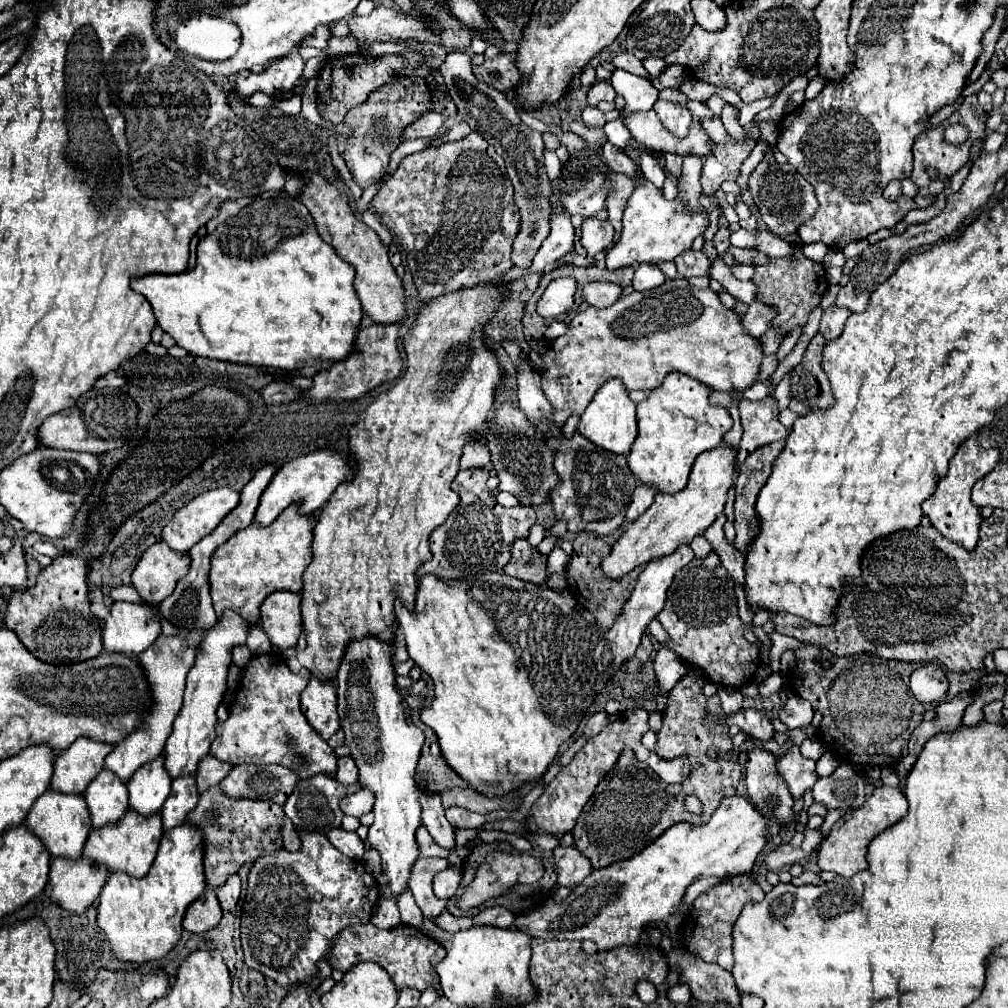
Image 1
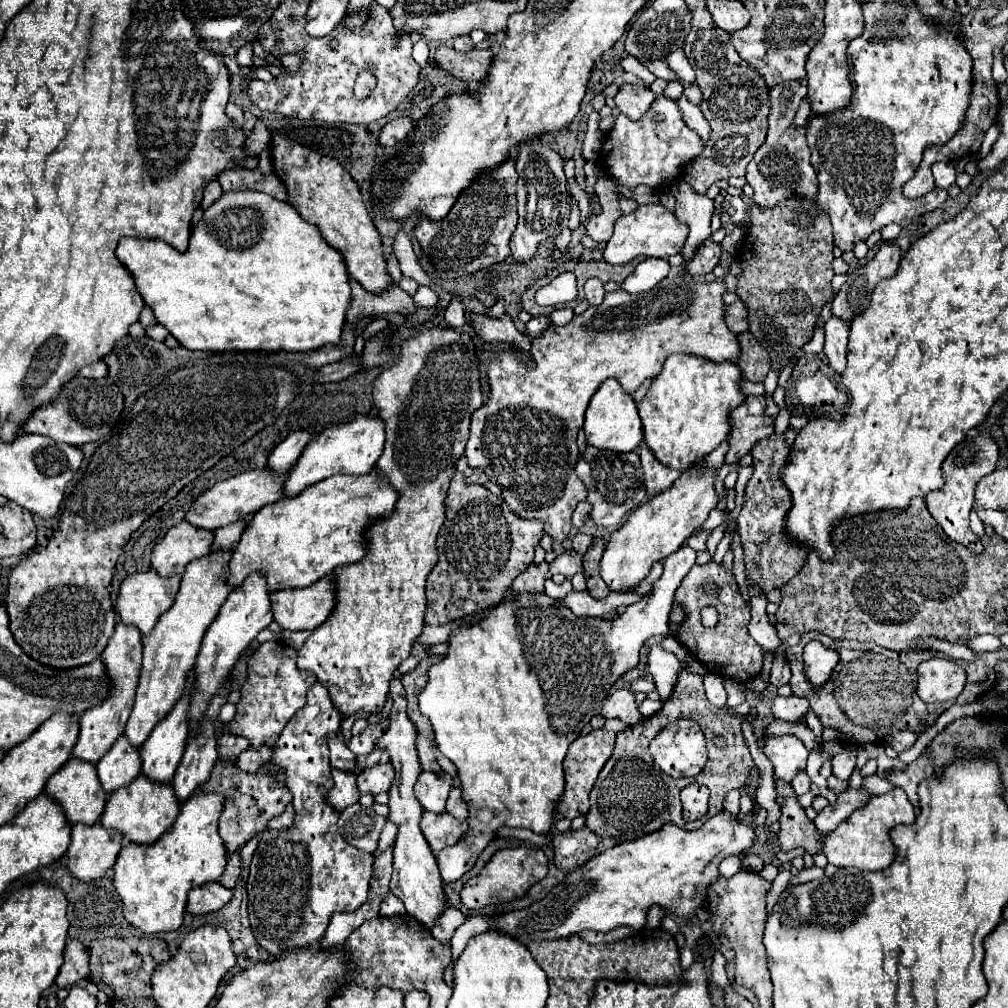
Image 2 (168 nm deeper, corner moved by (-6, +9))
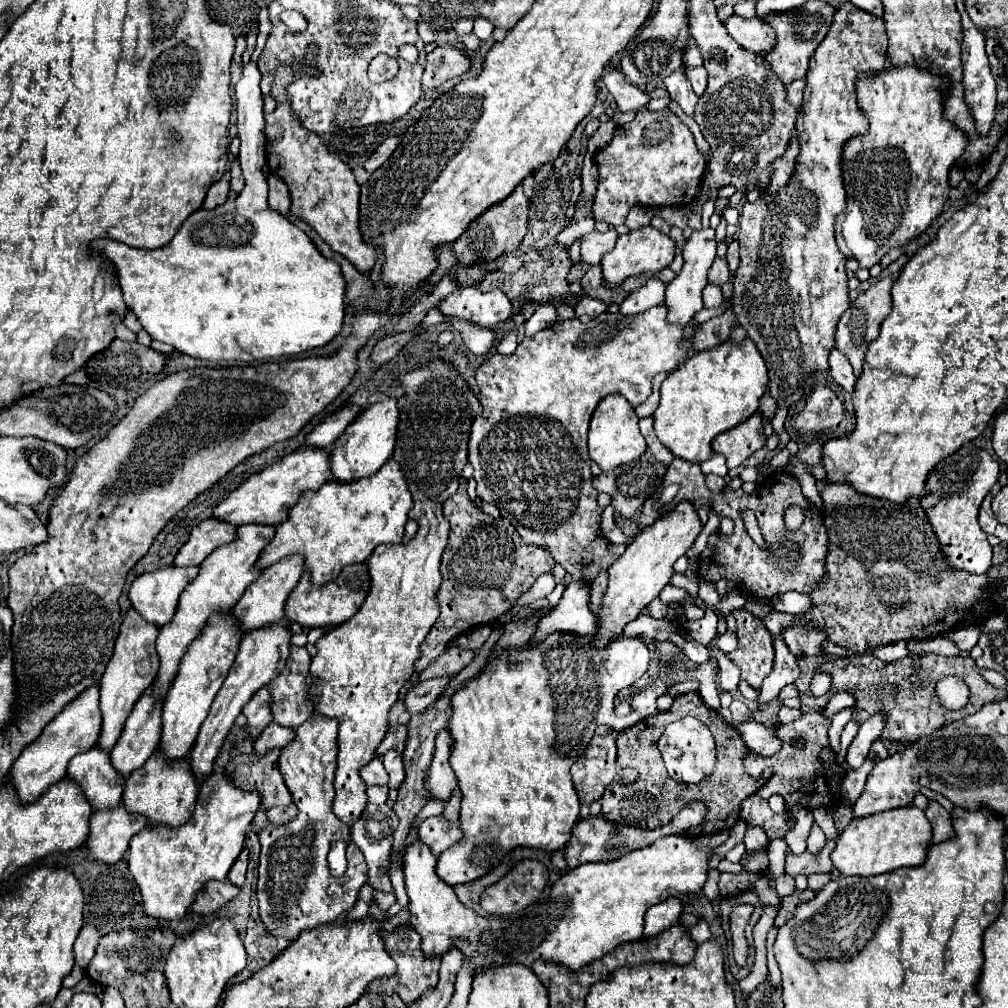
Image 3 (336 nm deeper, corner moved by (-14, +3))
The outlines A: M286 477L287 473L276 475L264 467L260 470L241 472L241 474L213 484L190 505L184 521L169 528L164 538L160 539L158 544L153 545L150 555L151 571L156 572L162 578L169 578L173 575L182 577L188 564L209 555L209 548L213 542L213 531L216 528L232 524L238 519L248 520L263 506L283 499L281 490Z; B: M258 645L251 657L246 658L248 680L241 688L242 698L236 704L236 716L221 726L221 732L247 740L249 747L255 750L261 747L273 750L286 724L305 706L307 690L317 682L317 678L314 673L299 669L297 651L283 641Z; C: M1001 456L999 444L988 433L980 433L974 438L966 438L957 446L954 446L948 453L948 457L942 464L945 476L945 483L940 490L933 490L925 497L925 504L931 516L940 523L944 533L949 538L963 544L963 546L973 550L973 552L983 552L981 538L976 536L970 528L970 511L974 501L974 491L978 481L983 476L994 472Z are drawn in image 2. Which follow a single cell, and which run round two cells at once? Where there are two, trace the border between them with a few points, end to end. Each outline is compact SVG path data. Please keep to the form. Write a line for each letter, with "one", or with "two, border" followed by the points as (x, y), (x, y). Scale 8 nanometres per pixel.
A: two, border (184, 521), (189, 522), (193, 526), (212, 531)
B: one
C: one

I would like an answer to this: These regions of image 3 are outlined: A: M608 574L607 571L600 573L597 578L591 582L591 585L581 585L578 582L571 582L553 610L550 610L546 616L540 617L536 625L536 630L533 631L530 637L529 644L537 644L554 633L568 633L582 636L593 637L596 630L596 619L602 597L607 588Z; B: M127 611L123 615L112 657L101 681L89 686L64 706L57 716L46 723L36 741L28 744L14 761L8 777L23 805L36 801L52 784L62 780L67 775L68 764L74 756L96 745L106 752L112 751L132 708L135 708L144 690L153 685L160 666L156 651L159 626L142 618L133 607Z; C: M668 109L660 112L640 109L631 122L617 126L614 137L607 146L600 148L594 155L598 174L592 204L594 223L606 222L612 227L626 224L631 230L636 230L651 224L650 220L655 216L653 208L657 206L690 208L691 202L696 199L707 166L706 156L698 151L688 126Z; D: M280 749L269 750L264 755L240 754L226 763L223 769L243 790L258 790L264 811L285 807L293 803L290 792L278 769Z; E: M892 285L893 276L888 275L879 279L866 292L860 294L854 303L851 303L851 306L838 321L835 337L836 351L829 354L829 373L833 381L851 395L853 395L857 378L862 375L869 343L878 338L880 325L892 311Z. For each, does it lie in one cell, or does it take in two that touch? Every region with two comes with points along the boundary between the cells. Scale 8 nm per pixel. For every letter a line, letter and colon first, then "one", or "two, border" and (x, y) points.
A: two, border (589, 585), (587, 605), (596, 615)
B: two, border (101, 681), (98, 700), (102, 723), (97, 744)
C: two, border (652, 208), (643, 205), (633, 207), (628, 212), (624, 220), (625, 223)
D: one
E: two, border (835, 351), (840, 352), (847, 360), (856, 379)

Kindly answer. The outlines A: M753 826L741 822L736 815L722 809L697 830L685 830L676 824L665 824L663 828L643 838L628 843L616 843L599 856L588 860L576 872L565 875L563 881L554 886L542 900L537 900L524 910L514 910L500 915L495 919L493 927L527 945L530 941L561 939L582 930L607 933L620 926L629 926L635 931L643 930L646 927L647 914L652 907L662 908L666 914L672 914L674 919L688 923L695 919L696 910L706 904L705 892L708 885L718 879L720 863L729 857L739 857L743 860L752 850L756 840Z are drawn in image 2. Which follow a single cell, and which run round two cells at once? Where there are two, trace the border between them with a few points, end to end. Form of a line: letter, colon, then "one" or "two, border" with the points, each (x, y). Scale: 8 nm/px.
A: one

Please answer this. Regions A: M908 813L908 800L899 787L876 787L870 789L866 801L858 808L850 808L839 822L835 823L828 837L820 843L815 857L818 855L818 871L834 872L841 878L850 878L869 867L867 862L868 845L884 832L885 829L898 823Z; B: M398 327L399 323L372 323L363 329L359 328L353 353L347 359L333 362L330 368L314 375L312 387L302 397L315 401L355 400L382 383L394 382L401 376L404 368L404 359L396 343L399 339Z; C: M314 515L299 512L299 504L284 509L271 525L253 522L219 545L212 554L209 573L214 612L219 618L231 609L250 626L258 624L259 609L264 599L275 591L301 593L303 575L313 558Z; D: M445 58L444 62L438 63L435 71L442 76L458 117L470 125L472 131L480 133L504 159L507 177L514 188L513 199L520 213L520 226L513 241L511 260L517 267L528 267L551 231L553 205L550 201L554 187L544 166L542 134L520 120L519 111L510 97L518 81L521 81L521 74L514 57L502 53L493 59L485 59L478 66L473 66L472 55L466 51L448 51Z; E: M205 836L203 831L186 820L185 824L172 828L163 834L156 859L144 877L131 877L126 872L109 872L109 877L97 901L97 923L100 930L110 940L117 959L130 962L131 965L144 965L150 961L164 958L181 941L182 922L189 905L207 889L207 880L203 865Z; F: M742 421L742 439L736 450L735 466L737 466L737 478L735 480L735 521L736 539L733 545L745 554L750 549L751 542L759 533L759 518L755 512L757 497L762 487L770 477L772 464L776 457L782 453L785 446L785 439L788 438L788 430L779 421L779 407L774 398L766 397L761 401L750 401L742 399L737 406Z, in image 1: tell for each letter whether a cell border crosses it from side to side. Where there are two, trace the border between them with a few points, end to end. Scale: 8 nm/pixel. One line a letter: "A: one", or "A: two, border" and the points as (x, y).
A: one
B: one
C: one
D: two, border (473, 66), (472, 71), (476, 77), (509, 95)
E: one
F: two, border (784, 440), (774, 440), (768, 444), (758, 446), (737, 466)

